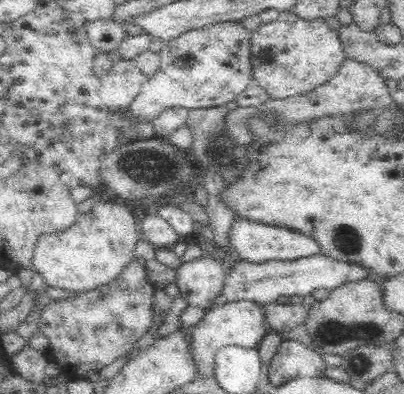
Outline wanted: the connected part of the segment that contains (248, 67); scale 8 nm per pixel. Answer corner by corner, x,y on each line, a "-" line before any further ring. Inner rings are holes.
238,22
188,30
178,38
163,41
160,68
126,109
132,109
134,117
142,121
152,121
170,107
181,106
191,110
234,101
254,80
251,46
251,33

